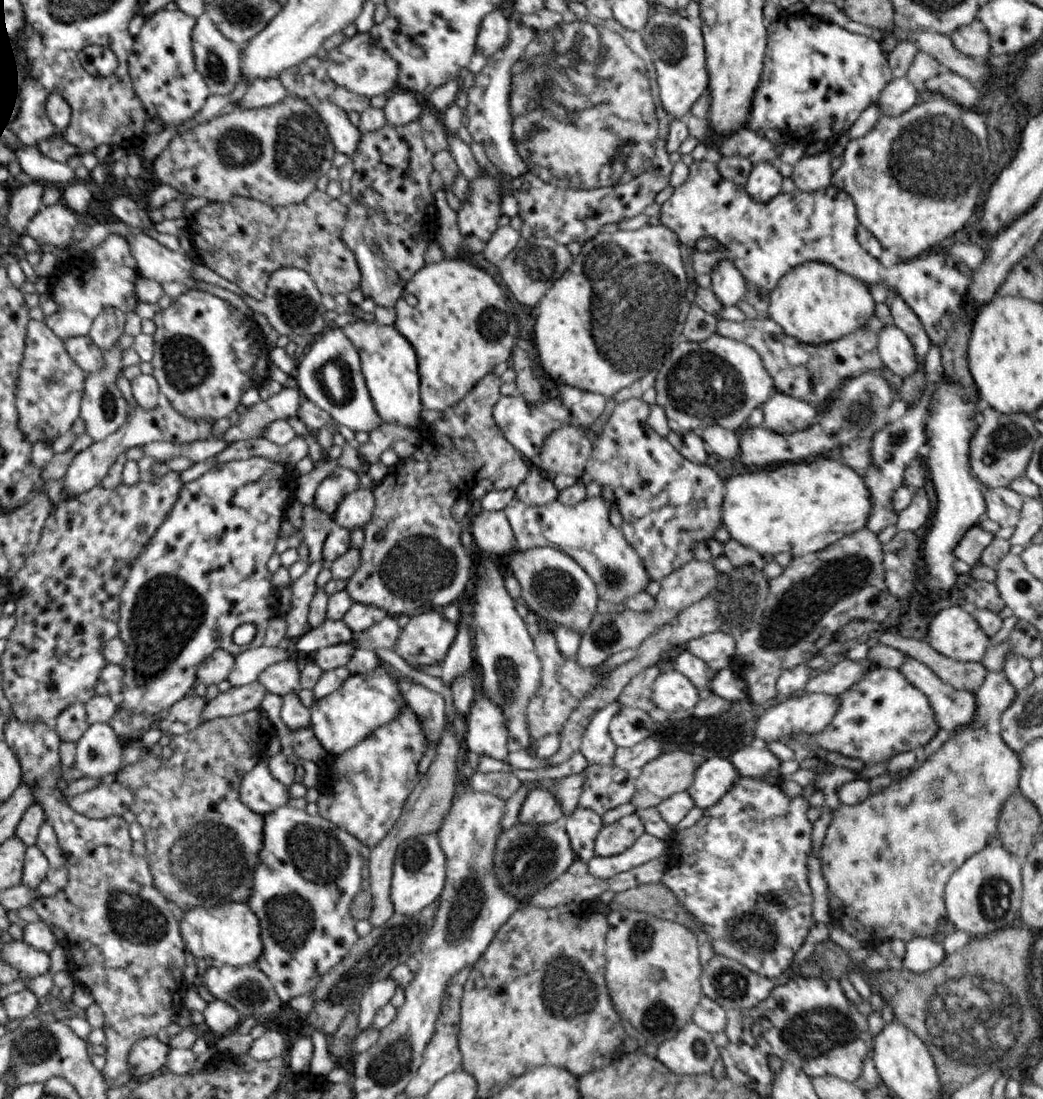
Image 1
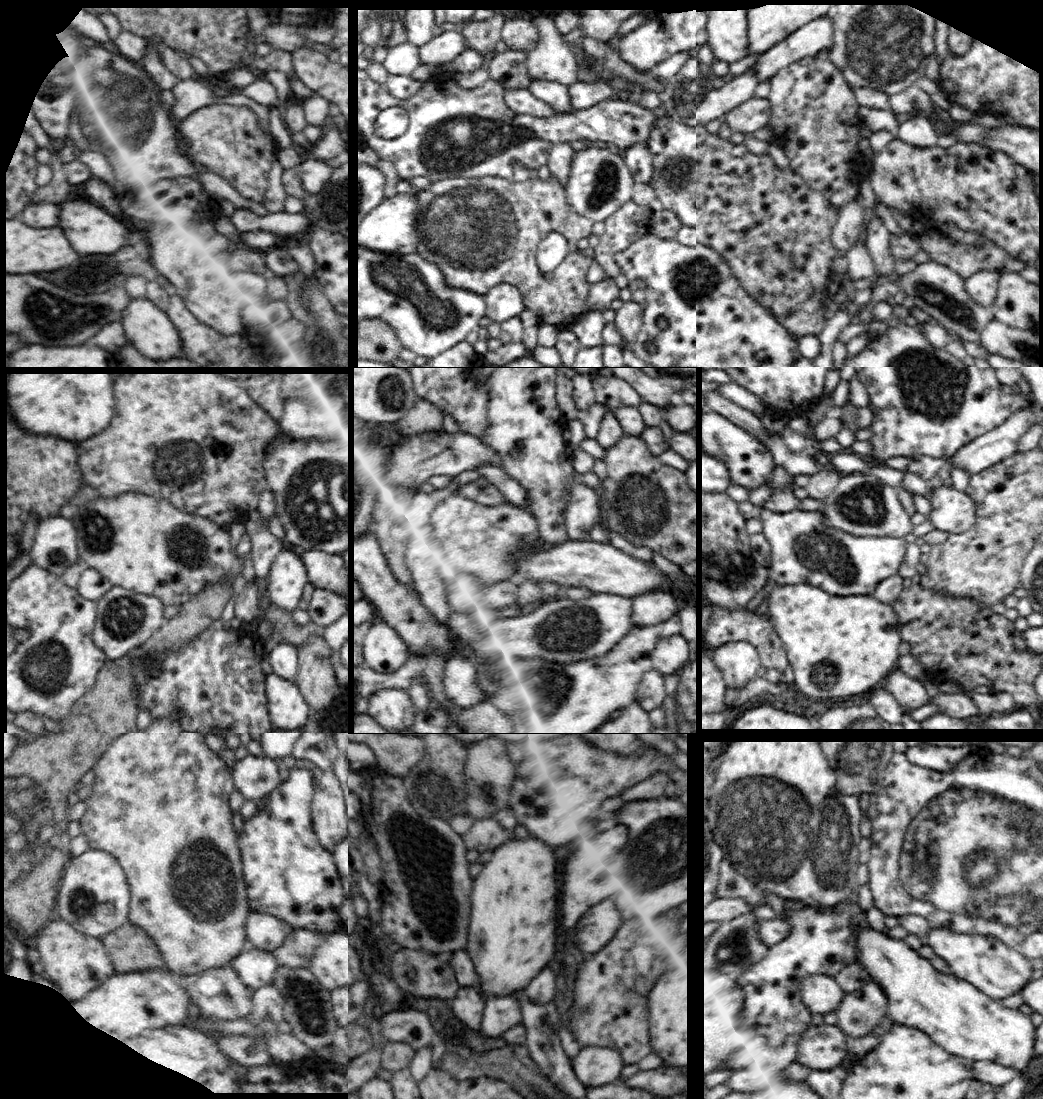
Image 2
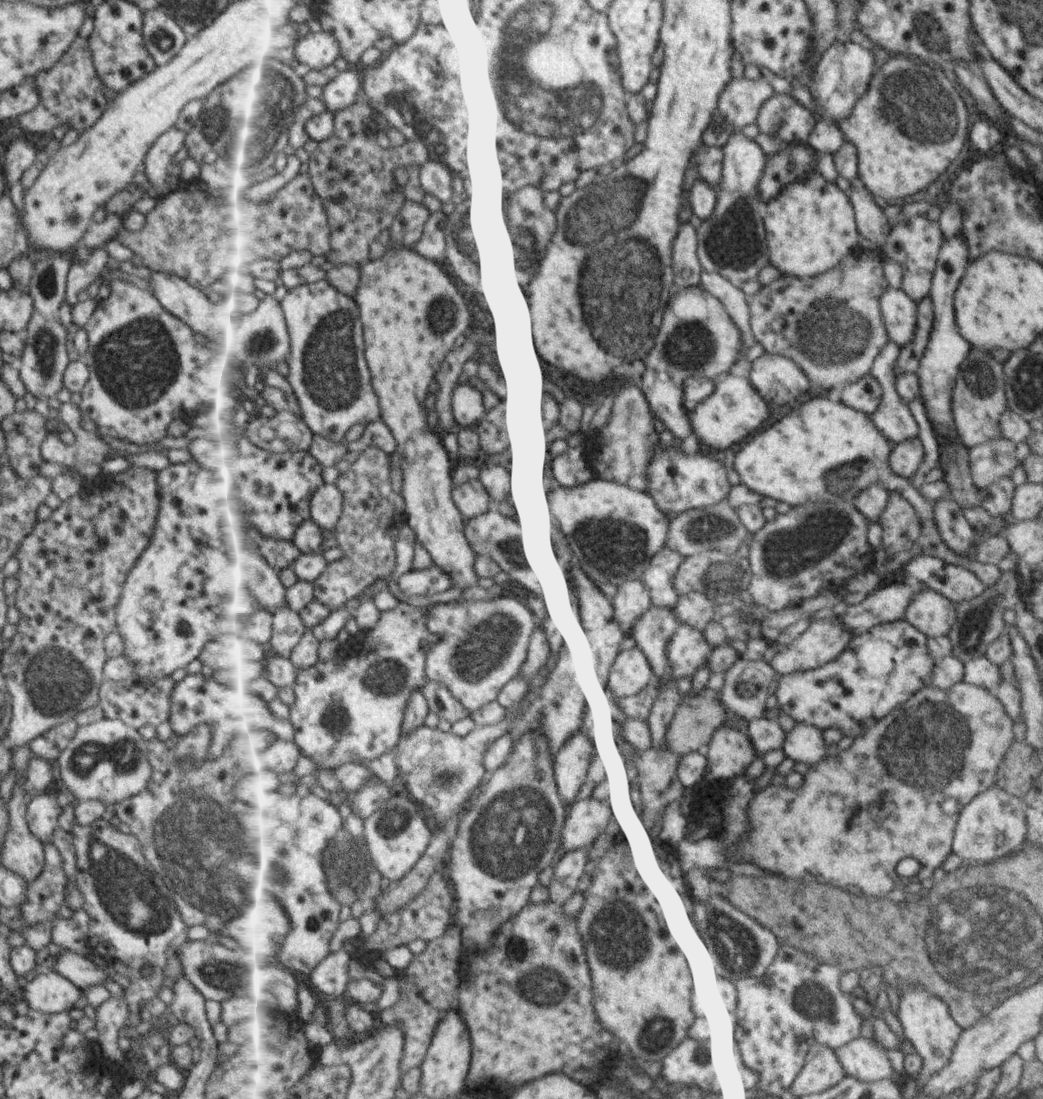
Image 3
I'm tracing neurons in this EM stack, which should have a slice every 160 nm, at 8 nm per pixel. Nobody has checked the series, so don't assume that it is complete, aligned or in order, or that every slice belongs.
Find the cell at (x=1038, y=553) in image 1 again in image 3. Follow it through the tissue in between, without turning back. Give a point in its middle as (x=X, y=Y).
(x=1030, y=499)

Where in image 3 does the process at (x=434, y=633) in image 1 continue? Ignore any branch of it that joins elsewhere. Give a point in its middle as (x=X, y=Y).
(x=427, y=581)

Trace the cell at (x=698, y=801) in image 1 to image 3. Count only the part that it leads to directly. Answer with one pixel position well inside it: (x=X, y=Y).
(x=730, y=753)

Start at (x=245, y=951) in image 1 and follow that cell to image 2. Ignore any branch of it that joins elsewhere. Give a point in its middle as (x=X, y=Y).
(x=389, y=229)

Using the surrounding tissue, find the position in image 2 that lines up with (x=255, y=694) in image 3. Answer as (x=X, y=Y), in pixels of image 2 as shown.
(x=561, y=340)

